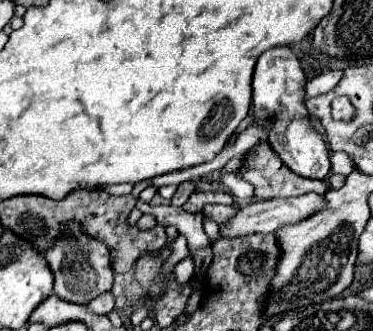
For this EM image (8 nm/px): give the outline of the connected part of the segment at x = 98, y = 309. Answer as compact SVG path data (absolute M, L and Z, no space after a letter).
M104 292L85 306L90 308L94 314L108 314L110 310L114 310L114 296L112 292Z

